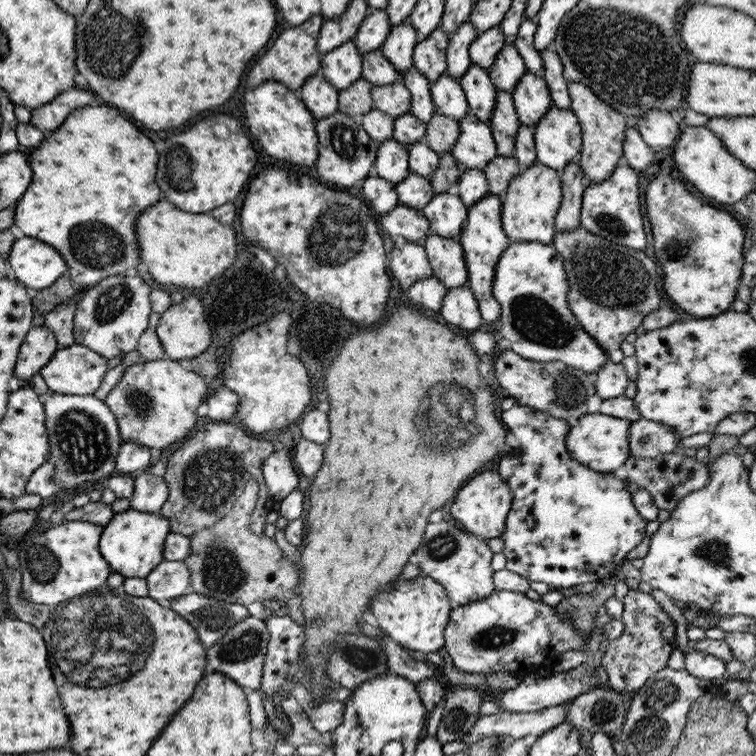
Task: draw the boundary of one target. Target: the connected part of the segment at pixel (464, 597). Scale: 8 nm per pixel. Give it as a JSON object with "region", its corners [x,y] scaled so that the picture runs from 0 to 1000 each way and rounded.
{"region":[[[590,689],[562,696],[560,717],[552,725],[549,735],[556,759],[583,772],[598,800],[615,800],[638,794],[656,780],[651,769],[653,755],[648,747],[651,730],[644,718]]]}

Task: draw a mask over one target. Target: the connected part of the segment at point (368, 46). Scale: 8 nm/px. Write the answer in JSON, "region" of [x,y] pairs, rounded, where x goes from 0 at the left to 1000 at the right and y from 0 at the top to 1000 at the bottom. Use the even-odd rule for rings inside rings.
{"region":[[[491,13],[472,34],[472,42],[467,50],[471,65],[476,71],[485,71],[491,66],[504,63],[515,45],[516,32],[508,13]]]}

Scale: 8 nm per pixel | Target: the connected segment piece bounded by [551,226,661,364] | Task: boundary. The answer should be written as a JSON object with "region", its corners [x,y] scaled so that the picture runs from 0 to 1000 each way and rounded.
{"region":[[[769,299],[755,307],[734,304],[729,324],[743,341],[753,374],[753,384],[747,389],[750,406],[774,439],[800,464],[803,476],[811,481],[820,480],[824,470],[819,455],[825,448],[835,448],[851,421],[869,410],[874,399],[874,365],[865,344],[856,341],[851,332],[819,325],[803,315],[776,307]]]}

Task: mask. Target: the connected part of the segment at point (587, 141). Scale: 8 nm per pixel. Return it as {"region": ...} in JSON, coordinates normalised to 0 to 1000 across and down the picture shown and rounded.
{"region":[[[751,108],[753,146],[767,168],[770,196],[762,216],[780,243],[794,243],[806,237],[813,220],[823,216],[823,200],[828,175],[828,155],[798,138],[779,116],[766,108]]]}

